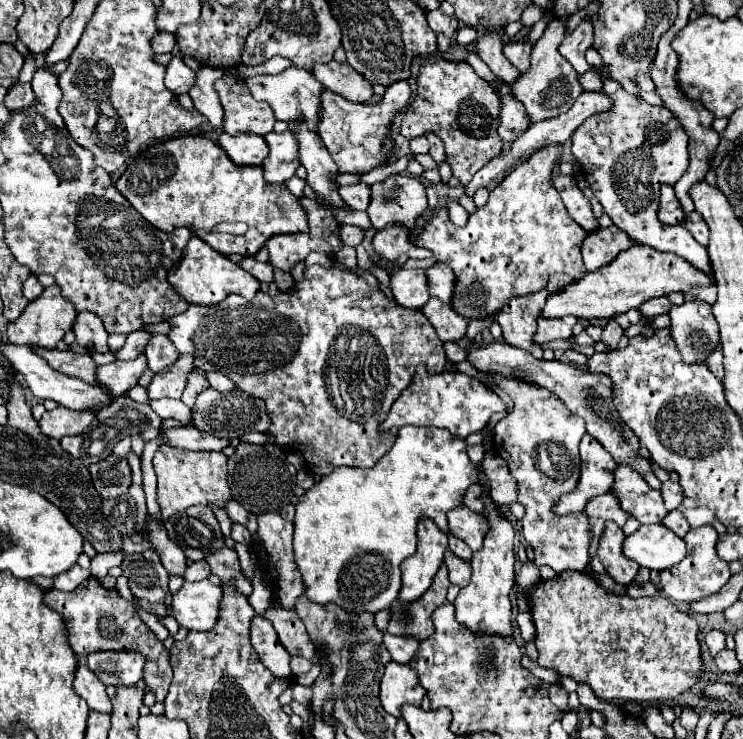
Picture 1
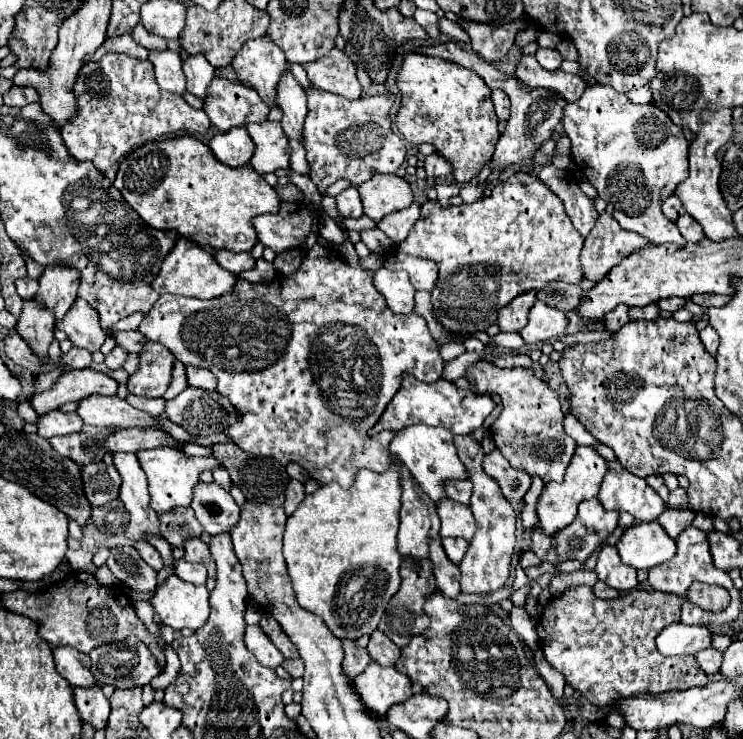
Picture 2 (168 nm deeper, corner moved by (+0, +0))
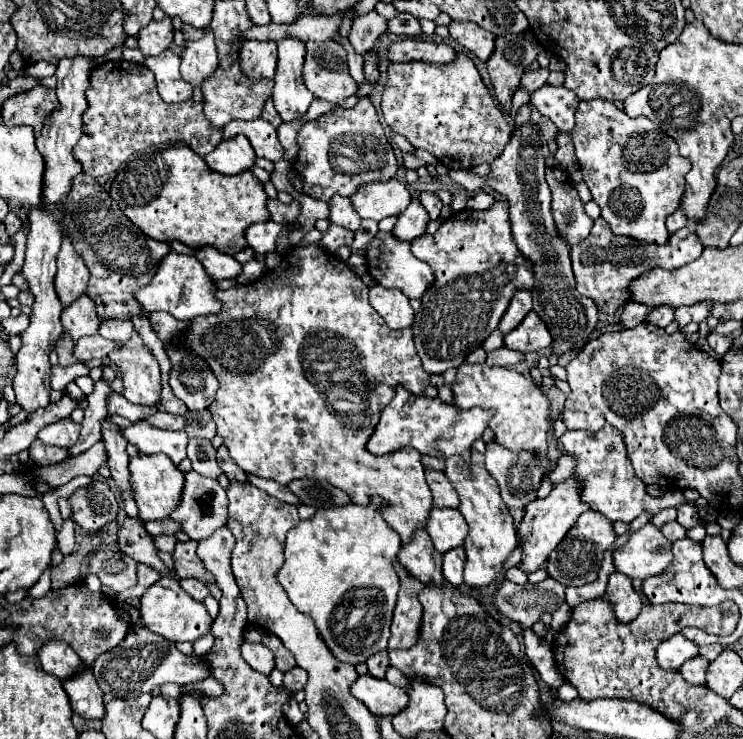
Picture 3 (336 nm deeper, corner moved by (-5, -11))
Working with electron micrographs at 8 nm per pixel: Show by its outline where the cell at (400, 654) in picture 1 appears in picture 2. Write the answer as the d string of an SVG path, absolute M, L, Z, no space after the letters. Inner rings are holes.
M375 630L371 634L367 650L369 650L371 658L381 666L395 666L395 660L399 660L399 652L401 652L401 648L379 630Z

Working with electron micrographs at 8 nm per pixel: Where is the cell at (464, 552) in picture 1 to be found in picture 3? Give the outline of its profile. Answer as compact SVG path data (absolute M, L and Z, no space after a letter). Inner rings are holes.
M456 547L452 551L446 551L444 557L442 557L442 575L448 583L452 585L462 585L464 583L464 577L462 577L462 571L464 571L464 547Z

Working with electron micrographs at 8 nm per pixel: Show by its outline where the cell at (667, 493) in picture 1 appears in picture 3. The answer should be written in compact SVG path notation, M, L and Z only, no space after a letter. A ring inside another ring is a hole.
M680 505L678 507L678 519L684 529L692 529L698 525L698 511L692 505Z

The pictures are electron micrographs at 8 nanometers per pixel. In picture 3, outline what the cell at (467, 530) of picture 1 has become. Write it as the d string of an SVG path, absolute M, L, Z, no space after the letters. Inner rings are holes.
M432 507L432 515L428 517L428 525L424 529L428 531L436 551L440 553L460 547L468 535L468 525L458 509Z

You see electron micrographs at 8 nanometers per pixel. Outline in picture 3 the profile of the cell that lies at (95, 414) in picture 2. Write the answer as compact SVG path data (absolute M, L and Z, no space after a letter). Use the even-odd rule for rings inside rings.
M136 421L132 427L122 429L122 433L142 453L164 453L176 465L182 459L186 459L188 435L184 435L184 431L162 431L162 429L150 427L144 421Z

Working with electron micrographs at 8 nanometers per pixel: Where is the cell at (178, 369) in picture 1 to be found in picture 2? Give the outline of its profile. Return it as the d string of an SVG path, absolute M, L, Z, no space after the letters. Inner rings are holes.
M149 342L141 352L141 368L129 376L129 392L149 398L163 396L171 384L175 362L175 356L163 344Z

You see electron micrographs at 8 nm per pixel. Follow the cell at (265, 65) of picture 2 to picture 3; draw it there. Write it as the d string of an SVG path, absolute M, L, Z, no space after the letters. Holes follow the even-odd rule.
M246 41L240 51L242 59L242 71L250 79L274 79L274 69L276 69L276 43L274 41Z

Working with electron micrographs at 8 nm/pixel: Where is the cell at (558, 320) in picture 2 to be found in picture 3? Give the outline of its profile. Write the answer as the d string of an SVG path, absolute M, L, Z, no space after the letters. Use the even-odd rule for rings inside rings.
M530 311L516 329L512 329L508 335L504 335L504 347L516 349L522 353L542 351L542 349L550 347L550 343L552 343L552 337L550 337L546 325L542 323L542 319L534 311Z

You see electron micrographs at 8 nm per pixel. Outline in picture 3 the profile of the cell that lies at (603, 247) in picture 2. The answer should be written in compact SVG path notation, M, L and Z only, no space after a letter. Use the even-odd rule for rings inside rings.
M600 217L598 221L594 221L590 235L582 243L570 247L570 257L572 257L572 271L576 275L576 289L580 291L580 295L590 297L596 303L598 311L606 315L614 315L632 299L628 287L634 279L638 279L640 275L656 267L672 271L686 263L692 263L694 259L700 257L702 249L704 247L698 241L696 233L692 231L692 227L684 227L680 231L670 233L668 243L664 245L654 245L654 243L640 243L638 239L614 235L608 223Z

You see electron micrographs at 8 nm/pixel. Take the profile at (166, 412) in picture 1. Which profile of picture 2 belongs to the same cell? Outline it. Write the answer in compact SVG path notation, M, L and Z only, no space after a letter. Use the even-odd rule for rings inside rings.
M129 394L129 396L127 396L127 402L129 402L133 408L139 408L139 410L149 412L149 414L153 414L153 416L161 416L161 414L163 414L163 408L165 408L165 398L145 398L145 396Z

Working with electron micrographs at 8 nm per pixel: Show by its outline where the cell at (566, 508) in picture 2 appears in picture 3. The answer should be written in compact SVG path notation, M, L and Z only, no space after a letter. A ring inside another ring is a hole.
M566 479L564 483L558 483L552 487L550 495L544 499L534 499L528 503L524 509L524 517L516 525L518 541L522 545L522 559L520 559L520 569L524 573L538 571L548 555L554 551L554 547L564 539L564 535L574 527L576 519L590 507L586 507L580 501L580 483L576 479Z

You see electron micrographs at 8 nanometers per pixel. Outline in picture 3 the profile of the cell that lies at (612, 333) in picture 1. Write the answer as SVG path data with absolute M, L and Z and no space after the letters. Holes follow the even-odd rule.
M630 301L630 303L628 303L624 309L622 309L622 315L620 315L622 325L624 325L626 329L636 327L636 325L640 325L640 323L646 319L646 315L648 315L650 311L652 311L652 307L644 305L644 303Z

